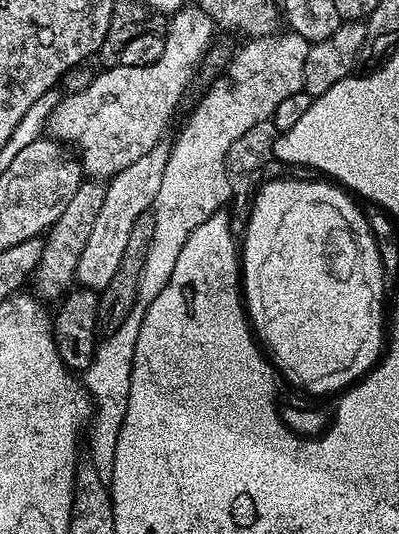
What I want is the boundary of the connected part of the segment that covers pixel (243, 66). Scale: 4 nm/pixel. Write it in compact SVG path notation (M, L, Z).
M282 34L247 38L243 42L246 44L231 57L226 72L207 89L206 96L195 105L182 132L170 143L168 165L164 165L160 193L156 193L152 208L156 229L144 257L144 269L140 269L138 290L149 287L150 302L156 301L160 289L168 285L168 277L172 277L170 267L176 269L176 257L180 257L184 241L188 241L190 234L204 225L208 217L227 206L232 176L226 166L226 154L232 149L232 141L252 129L252 125L265 119L273 120L276 105L292 97L292 93L303 90L304 61L310 44L299 35Z

